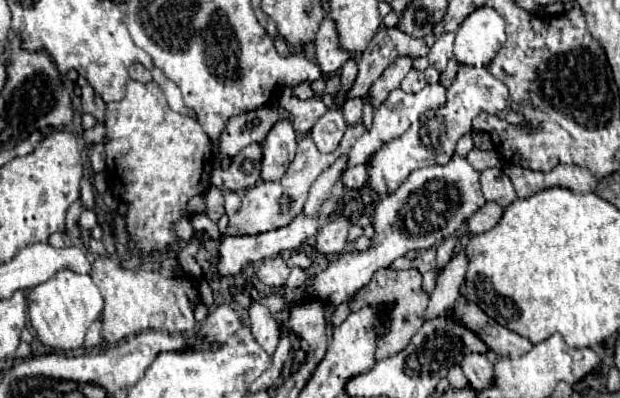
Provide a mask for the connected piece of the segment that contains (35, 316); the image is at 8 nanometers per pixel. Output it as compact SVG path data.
M61 270L47 282L35 286L27 298L29 320L39 340L53 350L75 350L83 346L83 338L91 322L101 316L103 298L91 276L81 276L71 270Z

